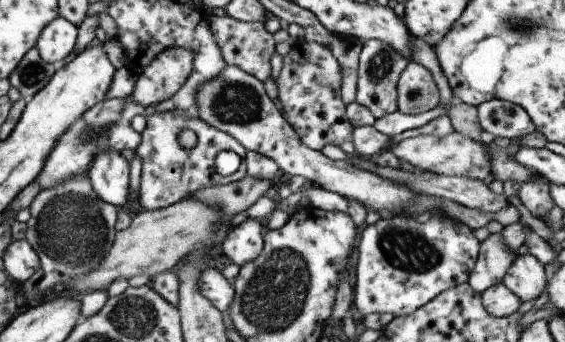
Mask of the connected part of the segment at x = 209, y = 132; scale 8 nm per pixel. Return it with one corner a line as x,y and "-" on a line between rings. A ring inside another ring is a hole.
176,112
154,113
147,117
147,124
141,136
142,142
134,152
142,160
138,204
144,210
166,208
176,201
188,199
190,194
198,192
200,188
227,185
239,181
247,174
246,148
230,134
206,124
202,119
186,118
184,114
-
187,129
197,136
197,144
190,150
184,149
178,140
180,132
-
222,150
232,150
241,157
238,170
229,176
220,175
214,167
214,159

